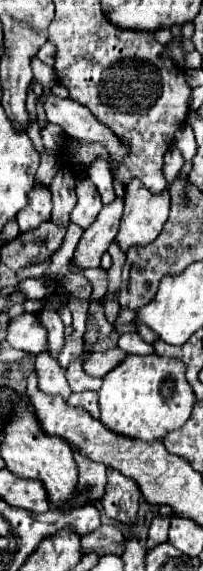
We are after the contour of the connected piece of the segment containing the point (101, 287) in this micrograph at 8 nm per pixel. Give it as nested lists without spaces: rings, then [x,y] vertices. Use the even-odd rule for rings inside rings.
[[[72,262],[68,265],[68,270],[71,273],[80,273],[84,275],[92,285],[93,291],[91,297],[88,301],[94,301],[96,299],[101,299],[108,290],[108,274],[106,271],[102,271],[99,268],[89,268],[78,270],[77,268],[73,268]]]

